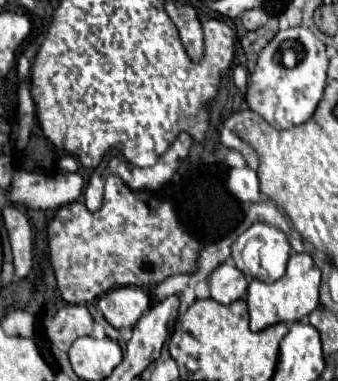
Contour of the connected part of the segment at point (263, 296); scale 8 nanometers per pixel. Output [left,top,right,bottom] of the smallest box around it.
[247,254,321,330]

